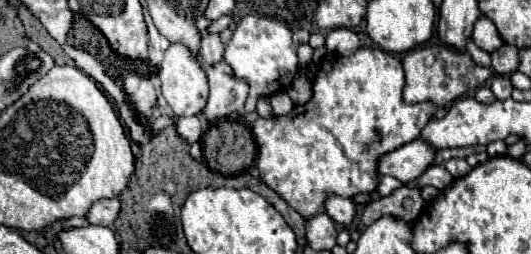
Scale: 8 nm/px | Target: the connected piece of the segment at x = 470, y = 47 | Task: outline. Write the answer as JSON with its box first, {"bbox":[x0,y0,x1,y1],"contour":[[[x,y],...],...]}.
{"bbox":[466,38,490,66],"contour":[[[472,38],[466,40],[466,52],[472,56],[472,60],[474,60],[476,64],[480,64],[480,66],[488,66],[488,64],[490,64],[490,54],[484,52],[484,50],[480,50],[480,48],[472,42]]]}

